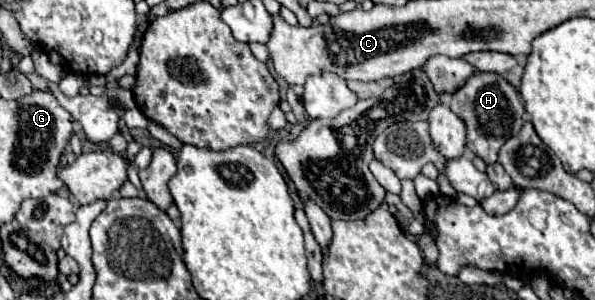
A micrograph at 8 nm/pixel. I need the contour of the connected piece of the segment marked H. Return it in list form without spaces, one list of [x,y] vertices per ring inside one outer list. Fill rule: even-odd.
[[[475,72],[459,90],[453,92],[449,106],[467,126],[467,148],[483,158],[485,164],[497,162],[497,154],[505,144],[505,138],[517,134],[523,126],[525,108],[519,90],[495,72]]]

